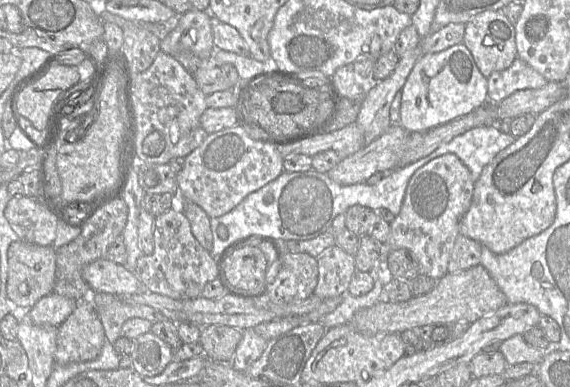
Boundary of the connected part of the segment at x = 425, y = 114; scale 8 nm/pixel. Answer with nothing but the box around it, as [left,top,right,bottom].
[399,42,487,133]

